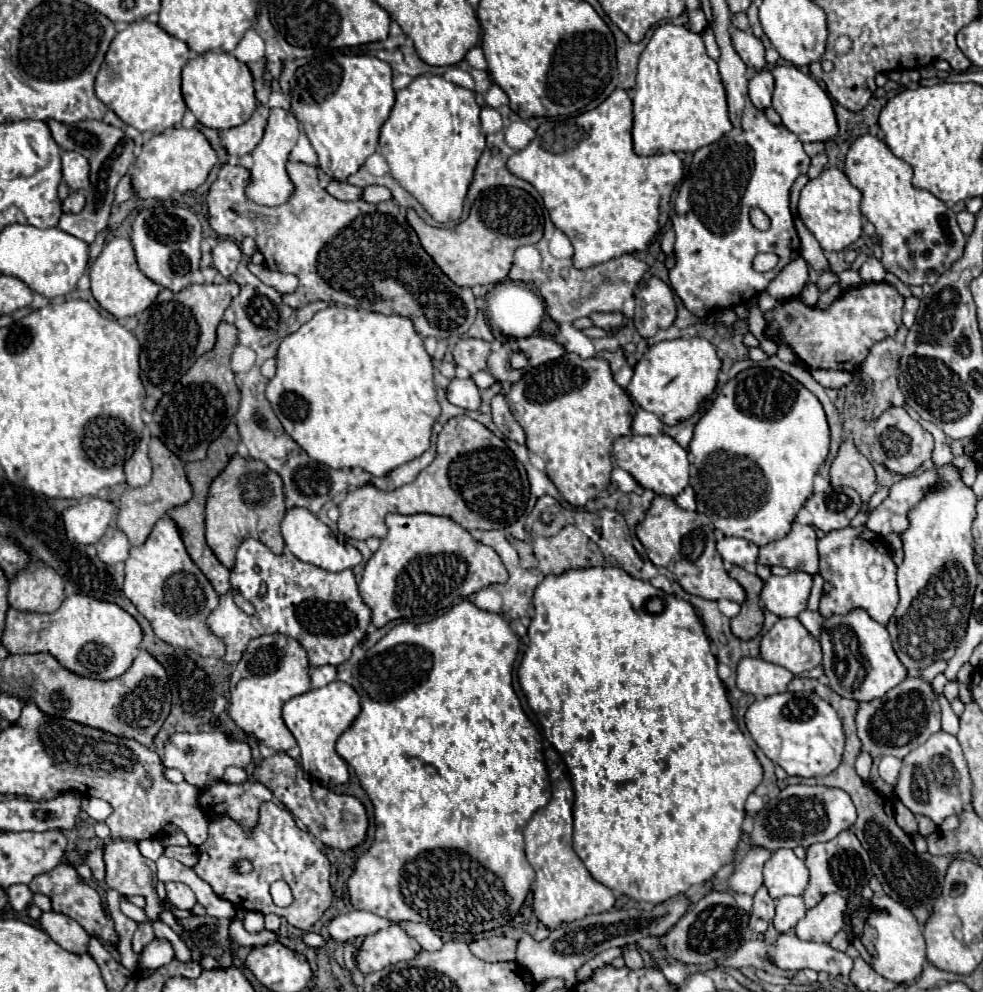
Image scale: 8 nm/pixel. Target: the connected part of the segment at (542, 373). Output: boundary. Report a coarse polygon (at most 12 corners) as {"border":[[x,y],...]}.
{"border":[[569,352],[507,394],[529,452],[577,508],[611,482],[635,404]]}

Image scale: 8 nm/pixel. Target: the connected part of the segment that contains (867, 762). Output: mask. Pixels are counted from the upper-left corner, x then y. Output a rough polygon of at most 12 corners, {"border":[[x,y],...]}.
{"border":[[861,752],[857,758],[857,774],[863,780],[869,778],[871,758],[869,754]]}

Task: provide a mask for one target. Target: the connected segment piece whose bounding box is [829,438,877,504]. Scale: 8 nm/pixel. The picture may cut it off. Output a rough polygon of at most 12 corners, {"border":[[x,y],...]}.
{"border":[[843,440],[831,464],[833,486],[849,486],[867,504],[877,478],[869,460]]}

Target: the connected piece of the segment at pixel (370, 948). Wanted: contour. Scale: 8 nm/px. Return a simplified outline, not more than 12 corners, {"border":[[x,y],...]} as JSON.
{"border":[[403,928],[365,936],[355,962],[363,974],[411,960],[419,942]]}

